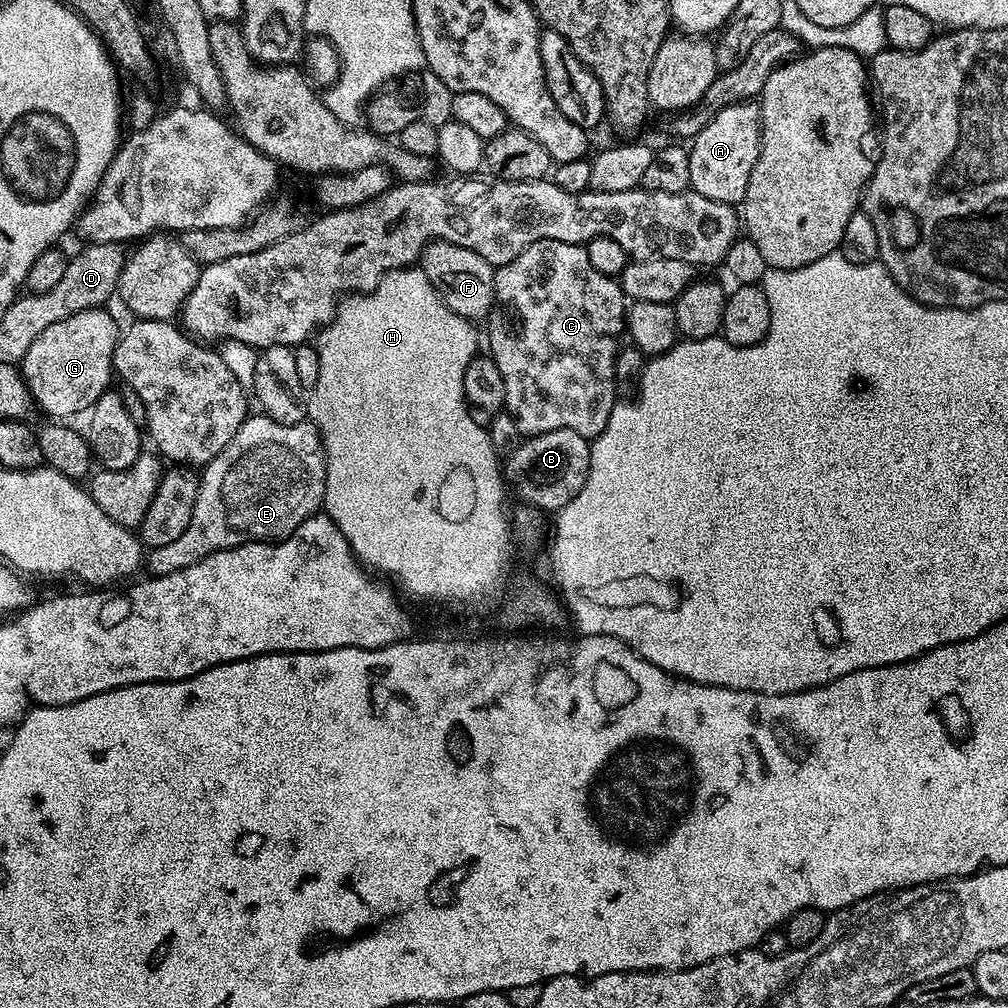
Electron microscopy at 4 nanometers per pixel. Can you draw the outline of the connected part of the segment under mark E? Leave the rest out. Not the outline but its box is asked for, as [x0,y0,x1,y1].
[146,414,326,576]

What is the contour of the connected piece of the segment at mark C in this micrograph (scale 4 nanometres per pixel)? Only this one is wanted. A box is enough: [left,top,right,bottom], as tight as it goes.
[486,240,626,438]

